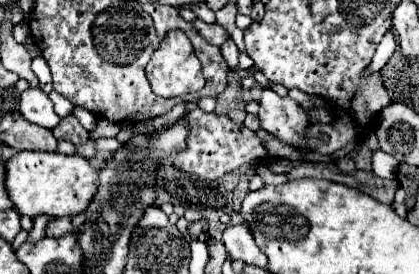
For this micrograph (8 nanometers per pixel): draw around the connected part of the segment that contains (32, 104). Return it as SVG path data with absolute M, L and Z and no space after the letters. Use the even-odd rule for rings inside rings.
M31 87L31 89L23 91L17 109L23 113L23 117L27 121L47 127L47 129L57 127L57 123L61 121L61 117L53 109L51 99L39 87Z

